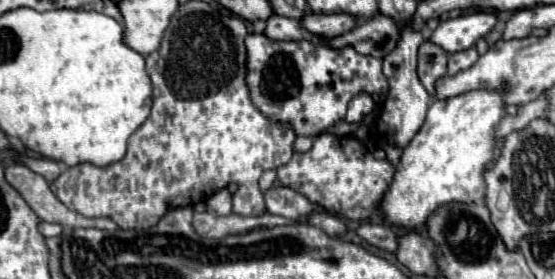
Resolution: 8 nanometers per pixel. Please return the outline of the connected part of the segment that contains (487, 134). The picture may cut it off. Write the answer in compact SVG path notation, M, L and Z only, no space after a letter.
M472 90L448 100L434 100L416 138L404 148L384 198L378 202L386 224L404 230L424 226L448 202L482 202L482 170L494 160L494 126L506 116L500 92Z

